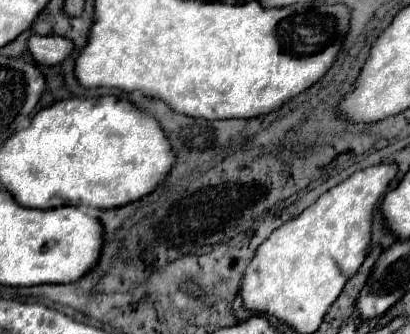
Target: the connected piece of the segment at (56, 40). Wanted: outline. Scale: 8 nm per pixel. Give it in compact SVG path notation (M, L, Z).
M31 35L29 39L29 51L39 65L57 65L55 61L65 61L73 53L73 49L75 43L59 35Z

